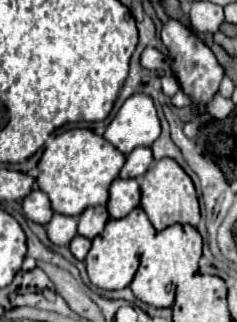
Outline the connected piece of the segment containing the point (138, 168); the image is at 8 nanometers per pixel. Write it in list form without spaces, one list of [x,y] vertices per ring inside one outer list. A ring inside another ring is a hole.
[[[136,147],[136,151],[132,151],[126,157],[120,177],[122,179],[138,179],[148,171],[150,165],[152,165],[152,151],[148,147]]]

